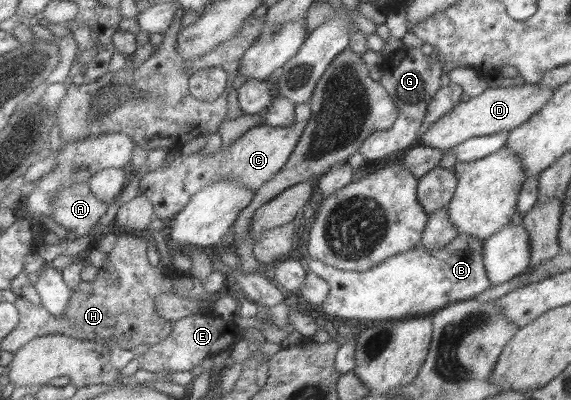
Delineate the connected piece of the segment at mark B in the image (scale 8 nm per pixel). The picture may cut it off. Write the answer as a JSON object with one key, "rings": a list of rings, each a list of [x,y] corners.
{"rings":[[[459,234],[441,248],[425,248],[419,244],[405,252],[389,256],[372,269],[363,272],[341,270],[311,257],[308,261],[309,270],[322,278],[329,287],[326,299],[319,305],[319,312],[341,318],[342,323],[343,320],[353,322],[356,326],[365,320],[381,321],[420,316],[425,312],[439,310],[446,304],[474,298],[490,287],[483,268],[482,242],[483,240],[477,240],[468,234]]]}

